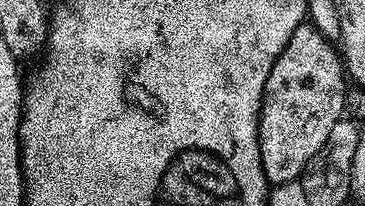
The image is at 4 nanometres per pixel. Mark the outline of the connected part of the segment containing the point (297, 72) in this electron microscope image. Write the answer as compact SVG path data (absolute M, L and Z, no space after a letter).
M304 22L297 30L293 30L293 38L289 38L285 50L281 50L277 62L273 62L273 70L269 70L263 91L263 111L259 118L259 153L265 174L272 185L298 181L309 161L319 153L321 146L325 146L325 138L329 138L333 126L344 119L343 103L349 80L340 53L336 45L334 48L331 44L334 43L322 36L314 24Z

